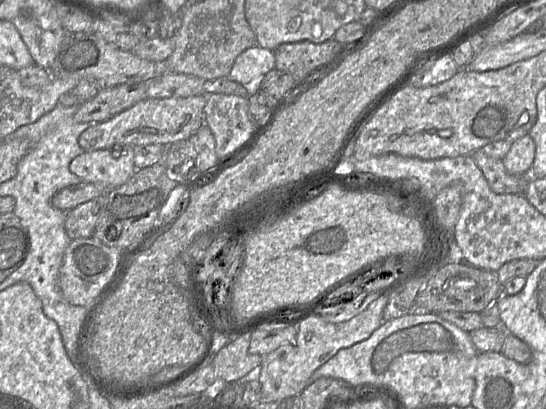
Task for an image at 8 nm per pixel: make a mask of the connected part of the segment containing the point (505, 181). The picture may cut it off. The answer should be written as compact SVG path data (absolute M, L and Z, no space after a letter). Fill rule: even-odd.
M482 148L475 151L471 156L493 192L497 194L525 195L528 175L509 173L504 166L503 160L488 156L482 151Z

